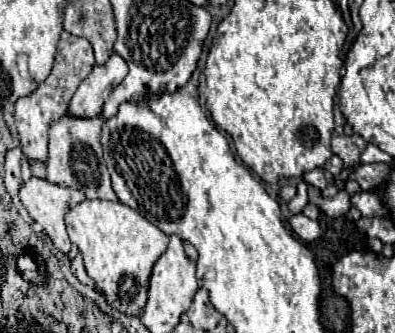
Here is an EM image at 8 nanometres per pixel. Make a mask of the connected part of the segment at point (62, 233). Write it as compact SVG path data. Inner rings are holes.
M34 177L20 189L20 201L26 207L28 215L44 227L44 233L62 253L68 253L72 247L64 225L64 215L84 199L84 193L80 193L78 189L64 189L52 185L46 179Z

